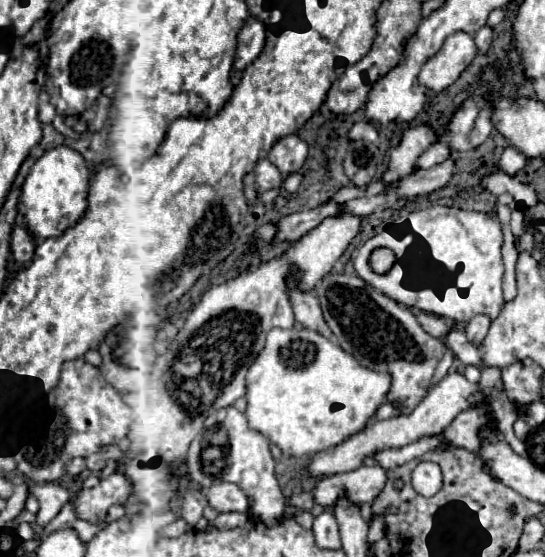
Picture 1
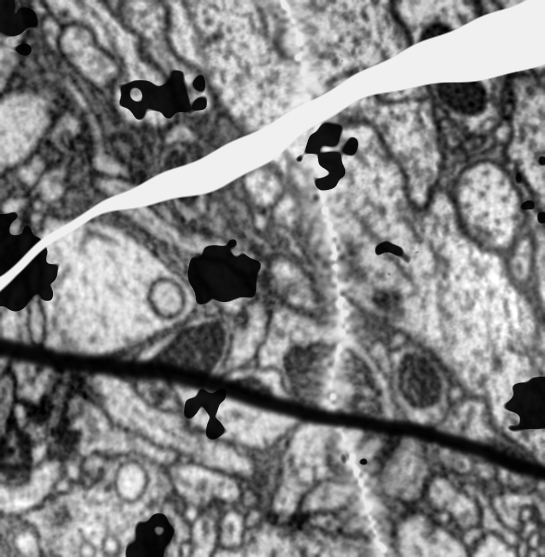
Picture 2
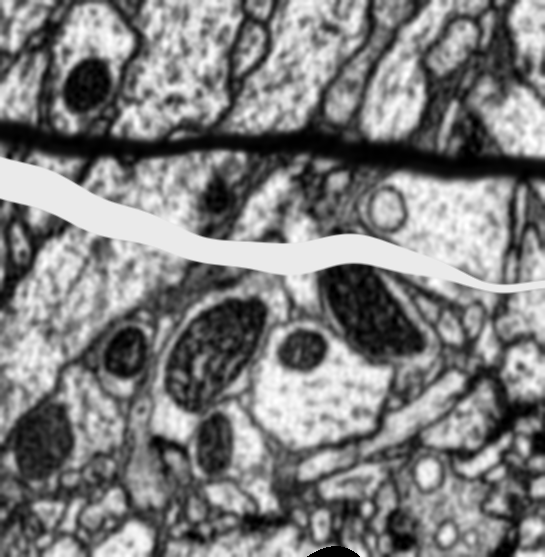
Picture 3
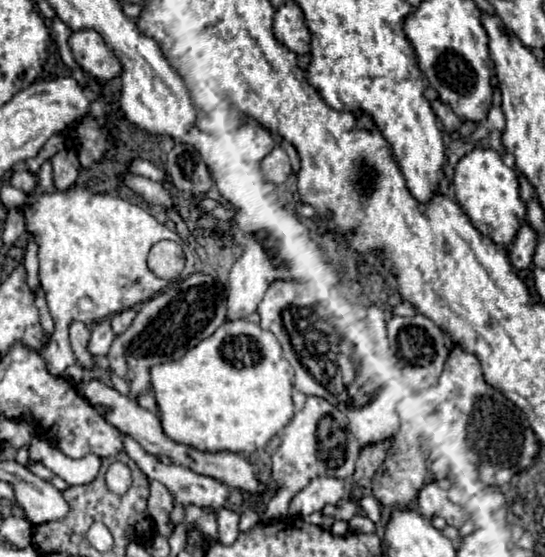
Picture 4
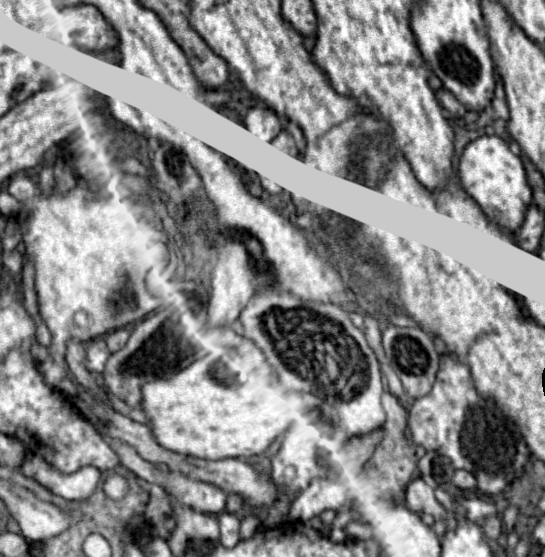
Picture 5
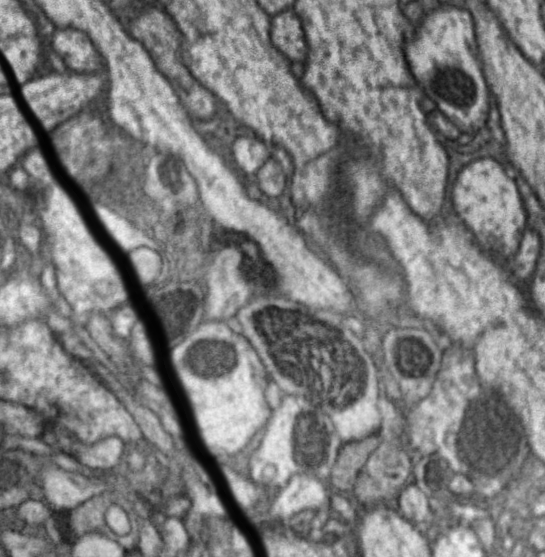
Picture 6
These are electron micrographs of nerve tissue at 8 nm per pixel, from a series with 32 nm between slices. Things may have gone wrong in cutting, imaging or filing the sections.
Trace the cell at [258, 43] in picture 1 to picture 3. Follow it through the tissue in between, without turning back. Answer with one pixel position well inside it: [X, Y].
[251, 47]

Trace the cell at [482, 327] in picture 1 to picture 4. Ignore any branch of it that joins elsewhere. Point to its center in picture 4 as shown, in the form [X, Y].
[79, 335]

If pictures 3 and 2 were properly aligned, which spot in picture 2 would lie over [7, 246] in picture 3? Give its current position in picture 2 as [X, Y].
[535, 259]

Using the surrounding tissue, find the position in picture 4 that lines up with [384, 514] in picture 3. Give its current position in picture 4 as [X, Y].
[162, 518]

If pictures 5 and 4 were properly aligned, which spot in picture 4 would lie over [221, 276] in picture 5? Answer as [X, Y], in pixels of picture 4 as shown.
[237, 272]

